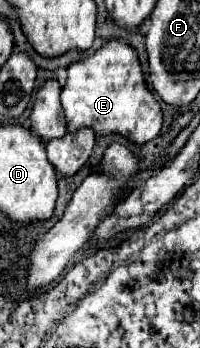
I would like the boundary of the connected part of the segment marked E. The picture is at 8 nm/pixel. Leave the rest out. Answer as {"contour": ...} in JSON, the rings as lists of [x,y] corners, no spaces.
{"contour":[[[122,39],[104,41],[102,47],[98,47],[94,53],[80,55],[80,59],[68,67],[68,81],[62,89],[62,107],[66,111],[68,131],[92,127],[98,135],[108,135],[108,133],[126,135],[136,145],[142,145],[142,143],[154,139],[162,127],[162,111],[144,81],[144,73],[142,73],[140,61],[138,61],[138,51],[132,45],[124,43]]]}

